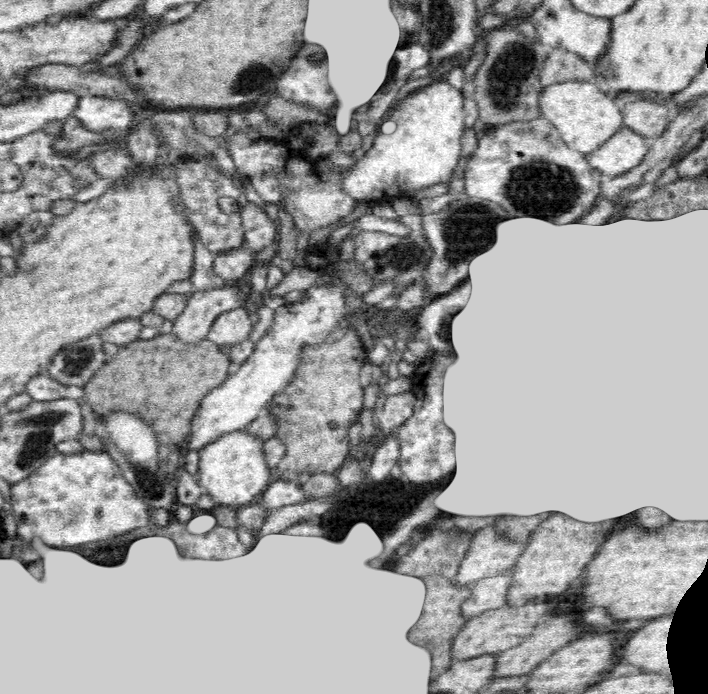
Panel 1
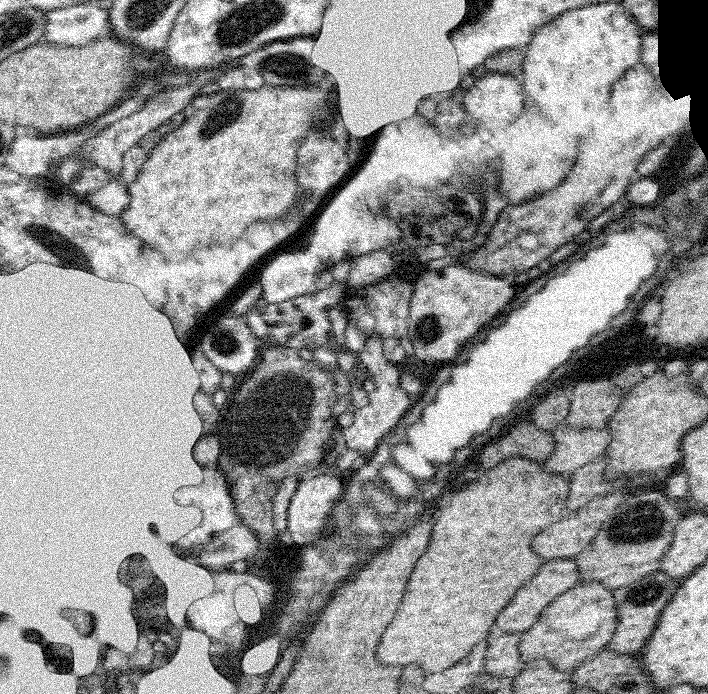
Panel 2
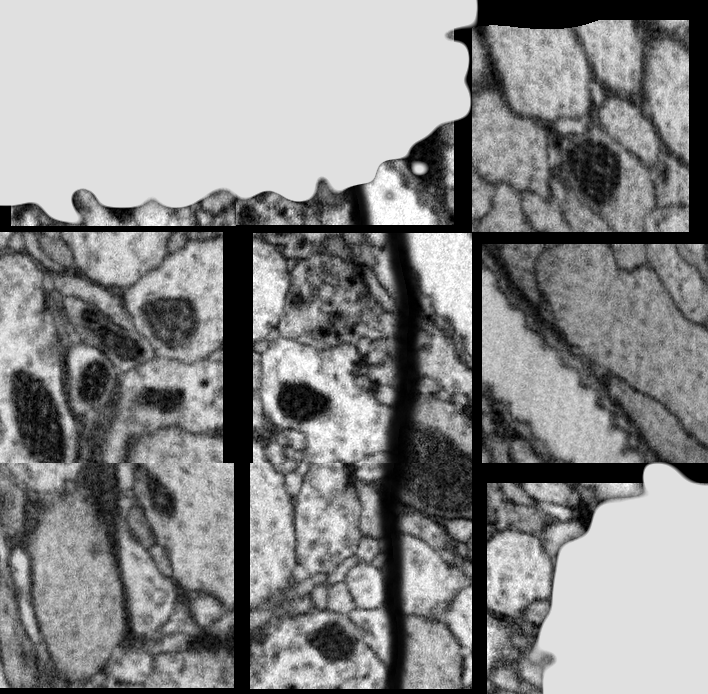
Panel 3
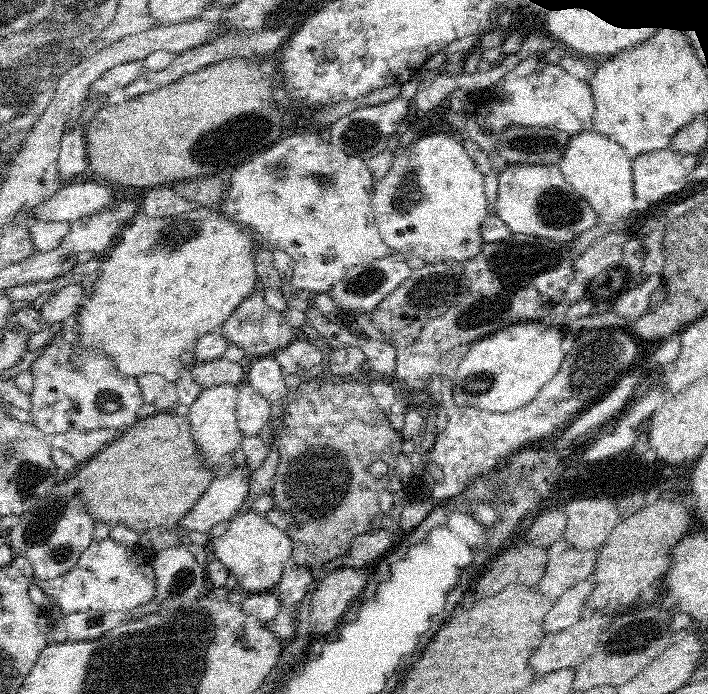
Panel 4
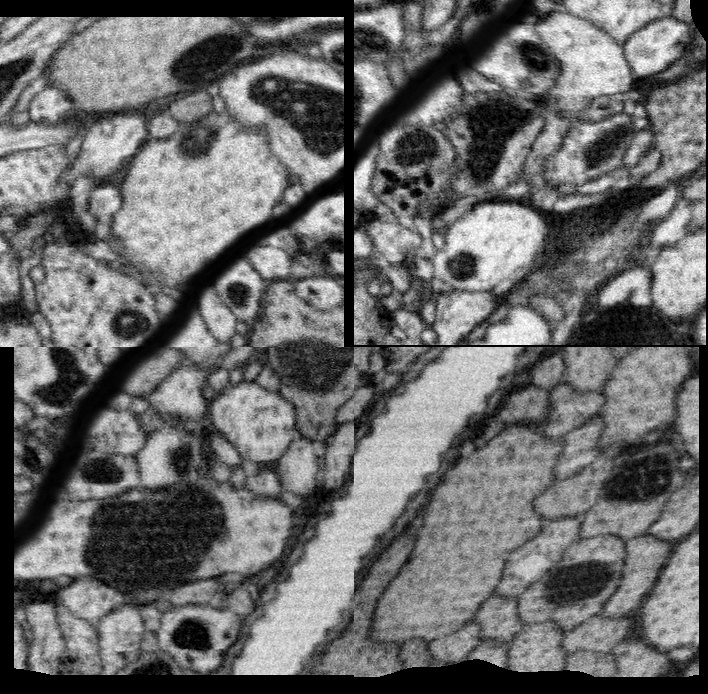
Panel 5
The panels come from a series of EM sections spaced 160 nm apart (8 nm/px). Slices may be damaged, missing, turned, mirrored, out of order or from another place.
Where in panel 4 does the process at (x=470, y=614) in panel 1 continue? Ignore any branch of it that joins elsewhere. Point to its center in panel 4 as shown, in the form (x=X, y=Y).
(x=566, y=612)

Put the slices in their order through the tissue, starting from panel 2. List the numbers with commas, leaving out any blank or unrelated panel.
2, 3, 5, 4, 1

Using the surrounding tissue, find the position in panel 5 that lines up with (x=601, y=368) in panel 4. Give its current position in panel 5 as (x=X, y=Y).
(x=587, y=234)

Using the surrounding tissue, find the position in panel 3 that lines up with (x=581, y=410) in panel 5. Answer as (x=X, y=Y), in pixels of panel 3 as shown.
(x=520, y=224)

